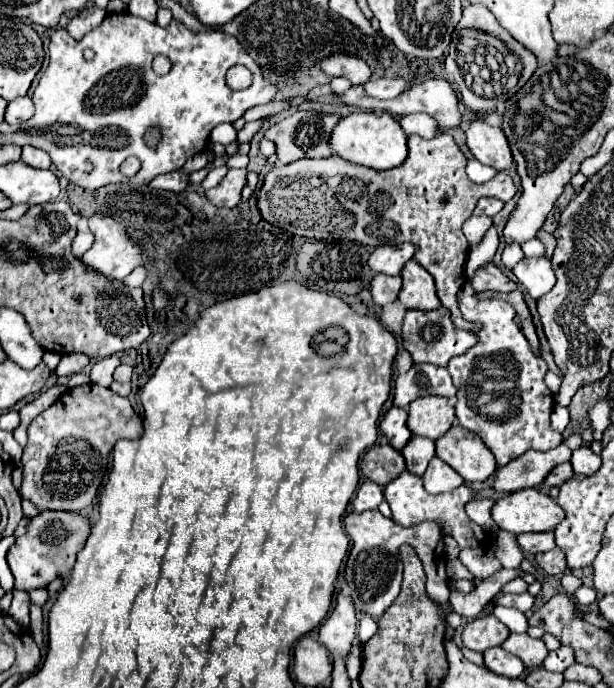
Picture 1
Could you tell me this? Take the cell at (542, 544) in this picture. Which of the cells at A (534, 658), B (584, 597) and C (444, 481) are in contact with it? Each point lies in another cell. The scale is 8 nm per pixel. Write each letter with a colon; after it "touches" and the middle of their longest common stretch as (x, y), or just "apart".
A: apart
B: apart
C: apart

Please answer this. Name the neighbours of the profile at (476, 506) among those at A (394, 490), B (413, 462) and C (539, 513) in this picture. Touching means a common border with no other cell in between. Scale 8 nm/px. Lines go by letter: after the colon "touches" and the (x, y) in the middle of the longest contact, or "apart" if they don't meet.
A: touches (472, 520)
B: apart
C: touches (493, 518)

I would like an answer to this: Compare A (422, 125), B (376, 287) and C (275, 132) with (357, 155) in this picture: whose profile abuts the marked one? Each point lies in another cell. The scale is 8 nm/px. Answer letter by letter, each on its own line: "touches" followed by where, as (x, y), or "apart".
A: touches (401, 128)
B: apart
C: touches (329, 136)

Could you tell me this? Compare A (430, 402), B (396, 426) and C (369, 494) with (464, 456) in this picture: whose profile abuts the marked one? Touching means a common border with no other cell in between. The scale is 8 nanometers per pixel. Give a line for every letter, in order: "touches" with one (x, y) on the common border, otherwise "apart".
A: touches (446, 431)
B: apart
C: apart

